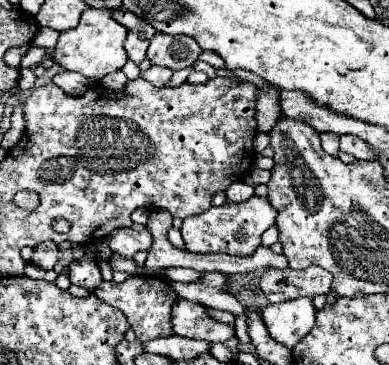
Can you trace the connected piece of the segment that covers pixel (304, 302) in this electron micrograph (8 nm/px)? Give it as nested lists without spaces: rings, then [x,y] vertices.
[[[308,297],[266,305],[262,309],[262,319],[268,333],[274,341],[286,345],[288,349],[294,349],[294,345],[314,327],[314,315],[316,309]]]

